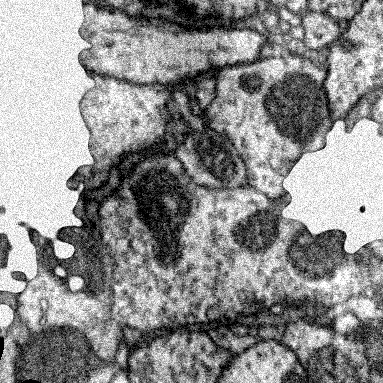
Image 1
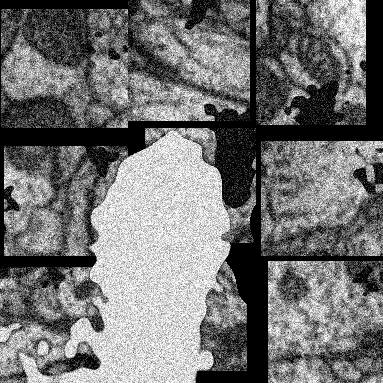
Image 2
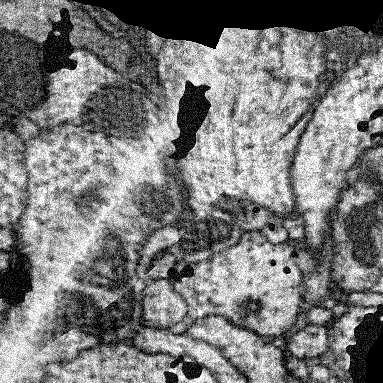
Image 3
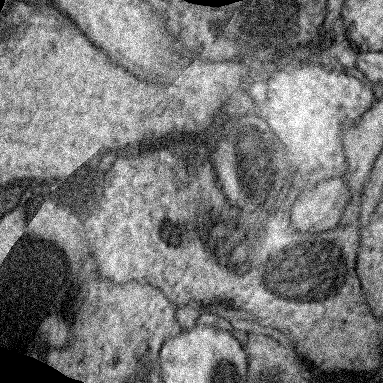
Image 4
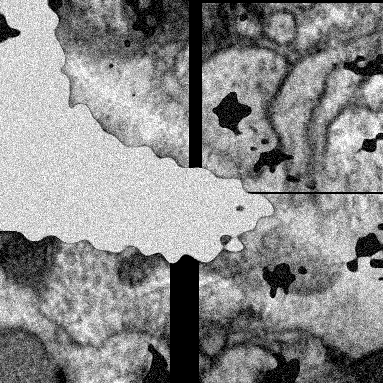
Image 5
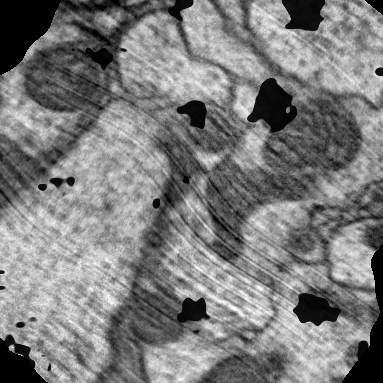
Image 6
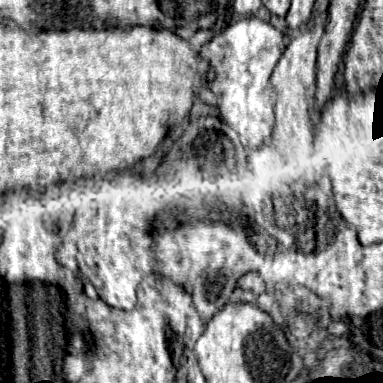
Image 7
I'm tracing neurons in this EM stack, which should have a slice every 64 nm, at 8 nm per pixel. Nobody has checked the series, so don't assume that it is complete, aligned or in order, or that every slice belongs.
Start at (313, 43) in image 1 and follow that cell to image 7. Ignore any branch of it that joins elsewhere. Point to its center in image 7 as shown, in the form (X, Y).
(277, 1)

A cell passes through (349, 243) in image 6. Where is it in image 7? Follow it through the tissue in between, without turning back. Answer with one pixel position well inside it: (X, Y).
(239, 358)

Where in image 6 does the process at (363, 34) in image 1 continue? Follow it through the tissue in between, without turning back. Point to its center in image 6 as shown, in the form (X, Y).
(208, 37)

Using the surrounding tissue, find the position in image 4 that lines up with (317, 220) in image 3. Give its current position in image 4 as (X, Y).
(247, 48)

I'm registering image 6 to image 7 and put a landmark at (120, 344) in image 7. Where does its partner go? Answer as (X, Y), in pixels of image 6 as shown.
(288, 342)

